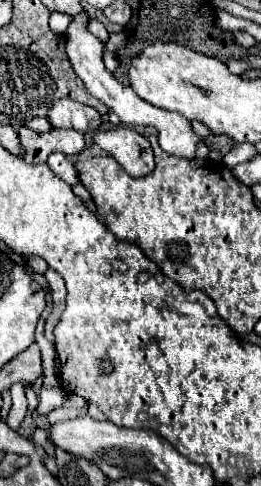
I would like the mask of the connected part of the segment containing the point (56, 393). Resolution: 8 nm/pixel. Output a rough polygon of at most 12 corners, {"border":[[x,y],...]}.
{"border":[[40,386],[38,412],[40,416],[62,406],[64,390]]}

